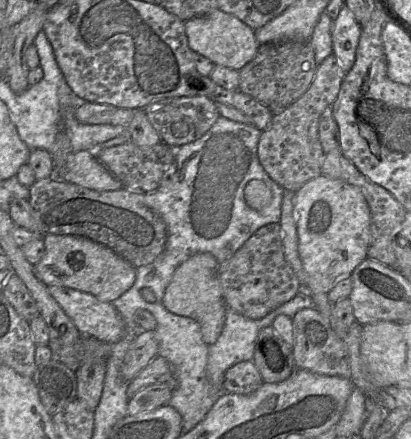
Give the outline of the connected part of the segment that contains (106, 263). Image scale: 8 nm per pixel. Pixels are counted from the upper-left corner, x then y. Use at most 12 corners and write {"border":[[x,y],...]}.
{"border":[[46,234],[34,266],[47,286],[112,303],[136,268],[86,237]]}

